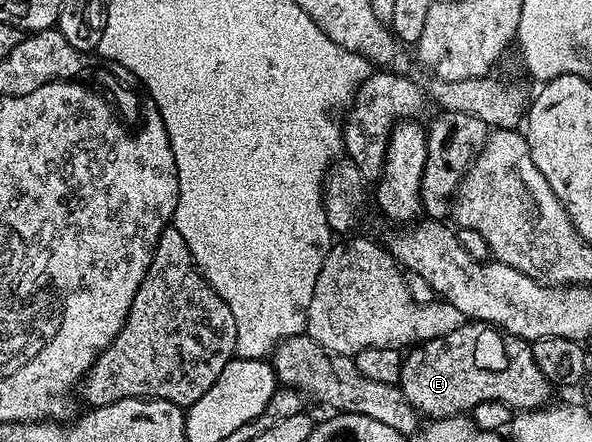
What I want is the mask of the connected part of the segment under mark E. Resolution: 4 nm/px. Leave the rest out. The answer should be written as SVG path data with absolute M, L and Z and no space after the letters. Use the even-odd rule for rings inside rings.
M465 321L453 333L406 352L398 387L420 416L432 420L471 413L482 402L503 402L516 412L548 406L553 384L533 361L531 343L489 323Z

